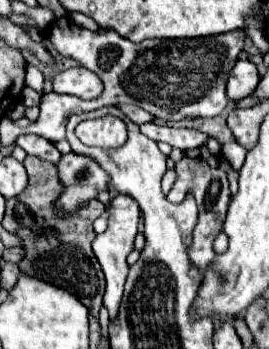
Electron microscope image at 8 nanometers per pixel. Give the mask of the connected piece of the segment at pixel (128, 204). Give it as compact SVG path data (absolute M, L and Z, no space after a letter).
M116 195L110 201L110 219L108 219L108 229L102 235L96 235L92 247L94 255L102 265L102 271L106 275L106 293L104 293L104 307L108 309L110 317L114 319L118 315L118 305L122 301L122 291L124 291L124 281L128 275L128 265L126 265L126 255L132 251L134 237L138 233L138 223L140 223L140 207L136 199L130 195Z

